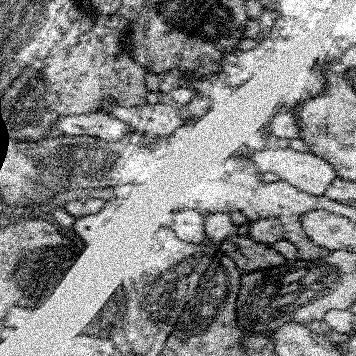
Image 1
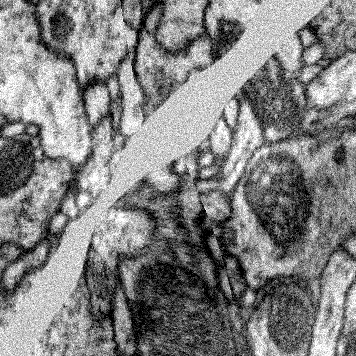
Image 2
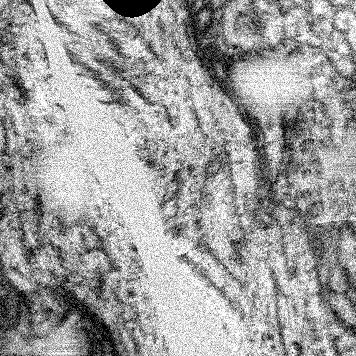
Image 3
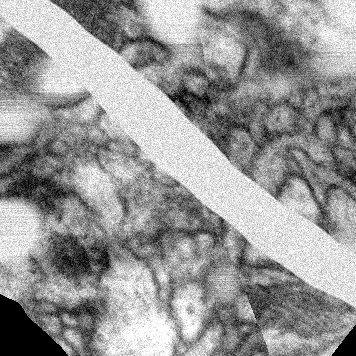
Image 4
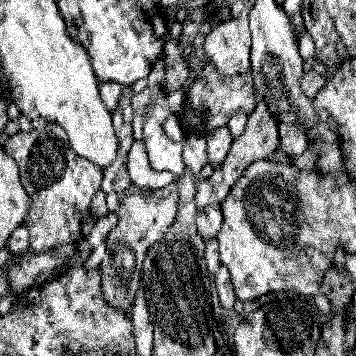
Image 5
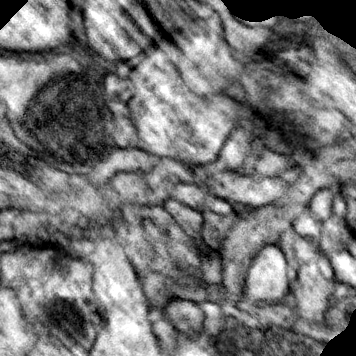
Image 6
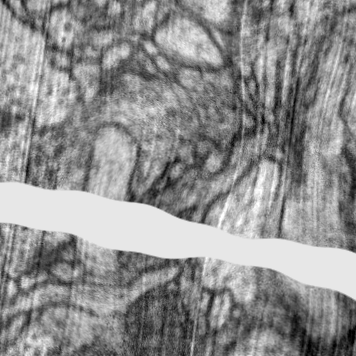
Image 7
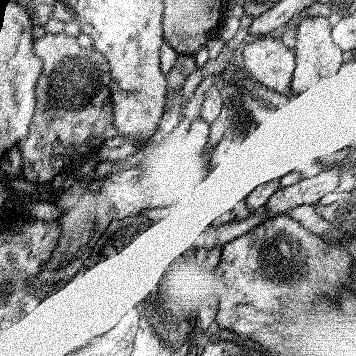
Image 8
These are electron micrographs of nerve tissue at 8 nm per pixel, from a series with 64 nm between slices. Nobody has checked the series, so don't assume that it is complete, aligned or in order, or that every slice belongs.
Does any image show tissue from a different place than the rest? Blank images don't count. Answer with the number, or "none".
3

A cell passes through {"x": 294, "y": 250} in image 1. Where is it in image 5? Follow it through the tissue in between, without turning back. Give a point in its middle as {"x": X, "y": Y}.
{"x": 238, "y": 122}

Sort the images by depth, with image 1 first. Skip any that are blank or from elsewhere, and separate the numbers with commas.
1, 2, 5, 8, 6, 4, 7

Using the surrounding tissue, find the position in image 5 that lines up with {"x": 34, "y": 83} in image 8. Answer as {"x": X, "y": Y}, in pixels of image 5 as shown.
{"x": 21, "y": 178}

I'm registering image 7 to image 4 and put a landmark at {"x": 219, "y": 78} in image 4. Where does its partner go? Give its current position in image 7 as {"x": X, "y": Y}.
{"x": 250, "y": 172}

